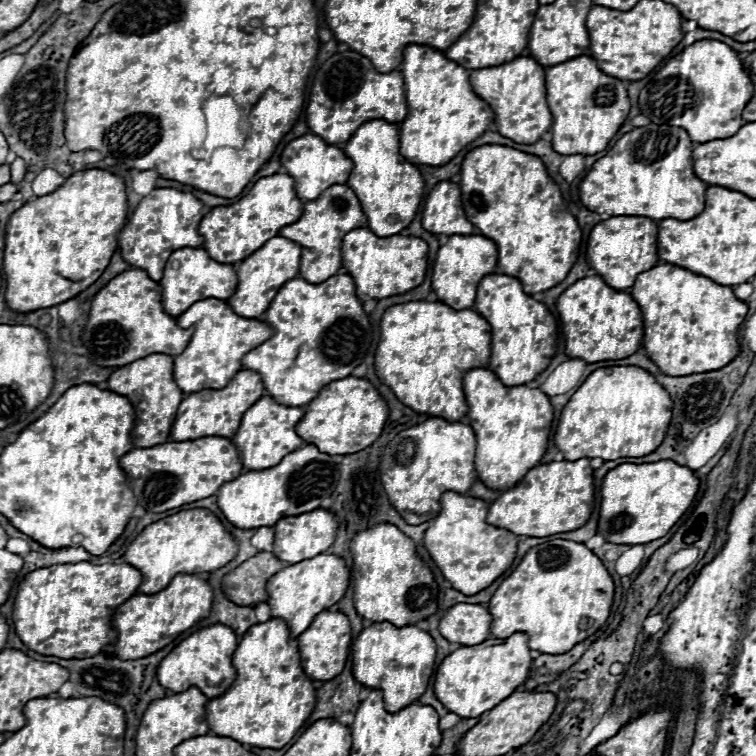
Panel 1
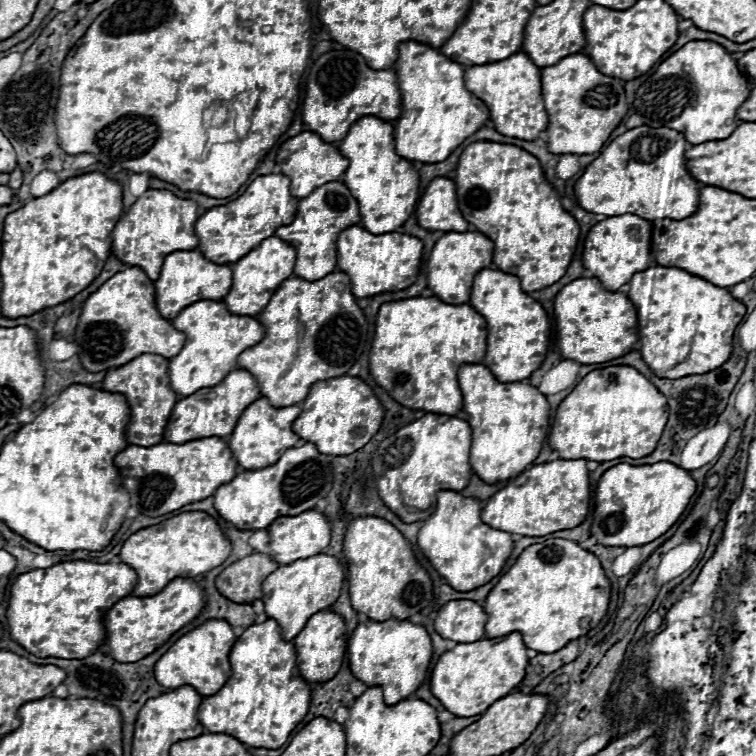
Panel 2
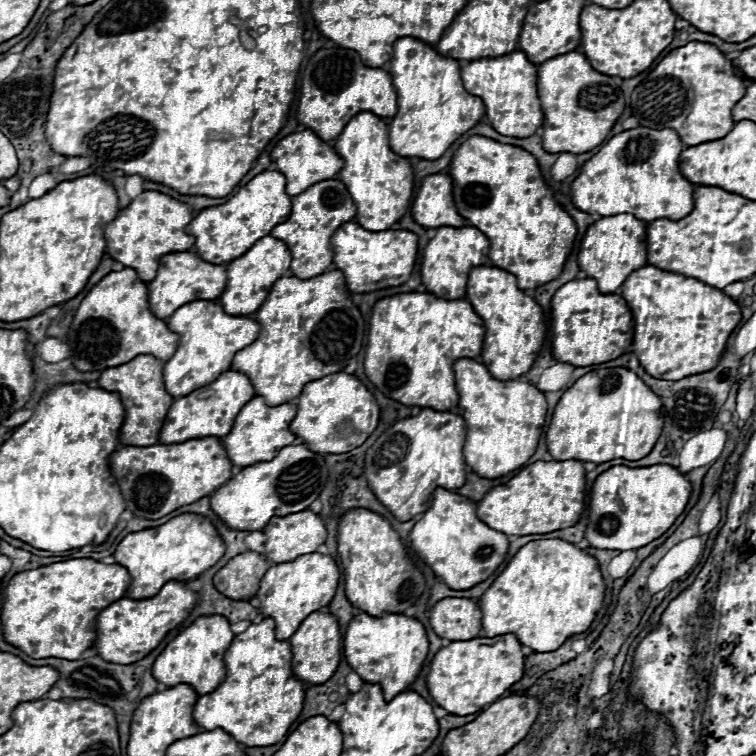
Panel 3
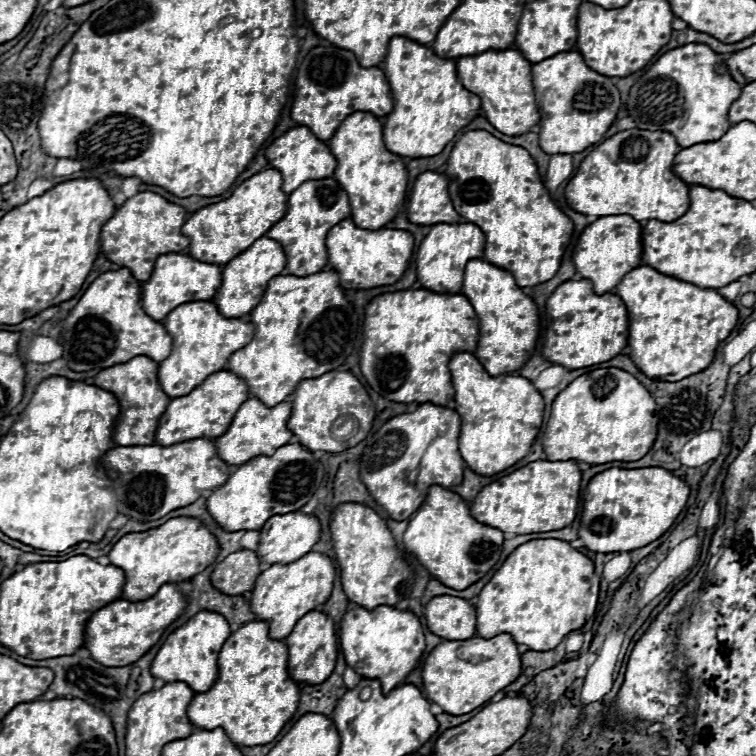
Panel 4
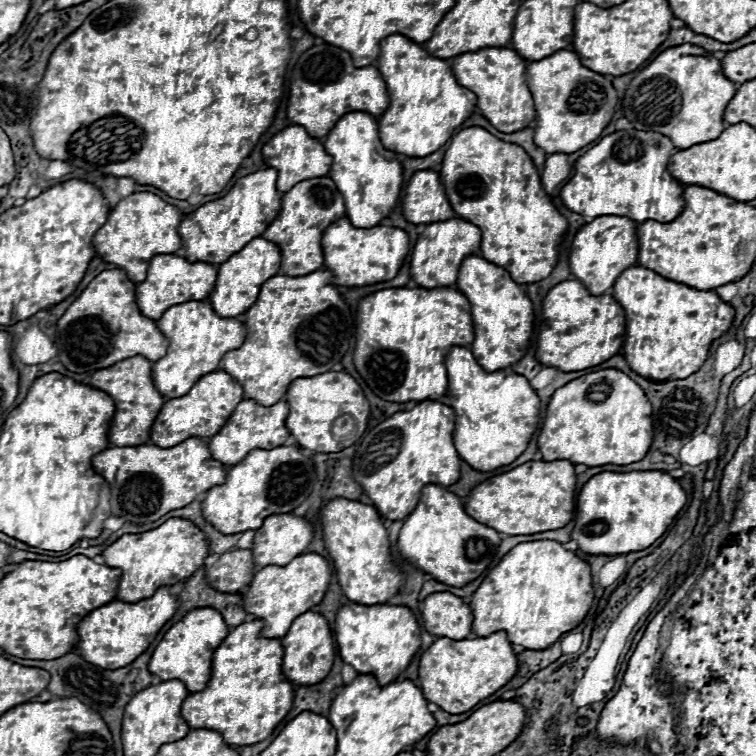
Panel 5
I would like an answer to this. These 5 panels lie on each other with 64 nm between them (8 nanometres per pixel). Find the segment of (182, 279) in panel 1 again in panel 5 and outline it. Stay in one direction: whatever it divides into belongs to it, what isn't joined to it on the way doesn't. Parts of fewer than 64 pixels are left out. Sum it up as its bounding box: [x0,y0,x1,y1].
[136,254,218,320]

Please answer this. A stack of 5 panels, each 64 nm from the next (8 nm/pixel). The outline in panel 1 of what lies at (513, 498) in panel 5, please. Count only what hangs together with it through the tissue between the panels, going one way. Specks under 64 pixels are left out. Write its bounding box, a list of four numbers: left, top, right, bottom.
[486,458,594,538]

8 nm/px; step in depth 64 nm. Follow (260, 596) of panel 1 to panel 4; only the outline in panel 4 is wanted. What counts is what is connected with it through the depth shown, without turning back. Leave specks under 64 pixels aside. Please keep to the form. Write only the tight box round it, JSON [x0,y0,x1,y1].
[212,550,264,596]

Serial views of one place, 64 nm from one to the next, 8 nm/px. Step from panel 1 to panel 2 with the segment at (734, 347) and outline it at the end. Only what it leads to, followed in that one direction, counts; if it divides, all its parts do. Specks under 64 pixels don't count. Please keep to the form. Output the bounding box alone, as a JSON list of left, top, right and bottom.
[628,266,746,378]

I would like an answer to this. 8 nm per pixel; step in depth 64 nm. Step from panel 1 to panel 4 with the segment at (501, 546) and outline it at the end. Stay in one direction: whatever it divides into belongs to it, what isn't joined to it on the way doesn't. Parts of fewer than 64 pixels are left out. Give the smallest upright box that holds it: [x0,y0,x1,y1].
[402,486,504,590]

